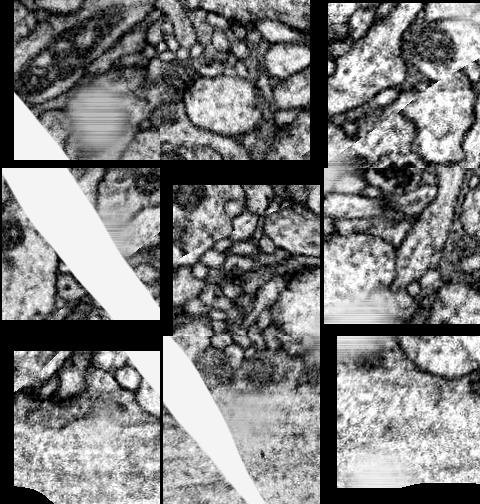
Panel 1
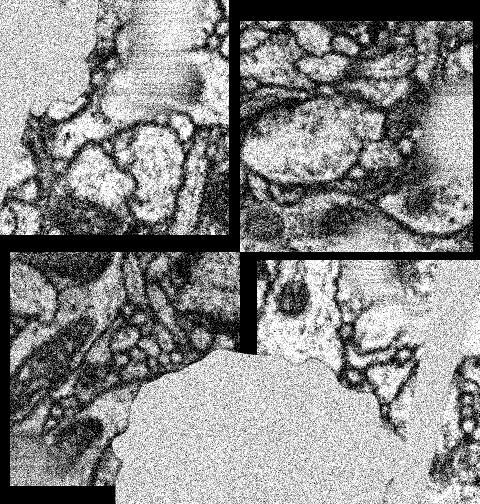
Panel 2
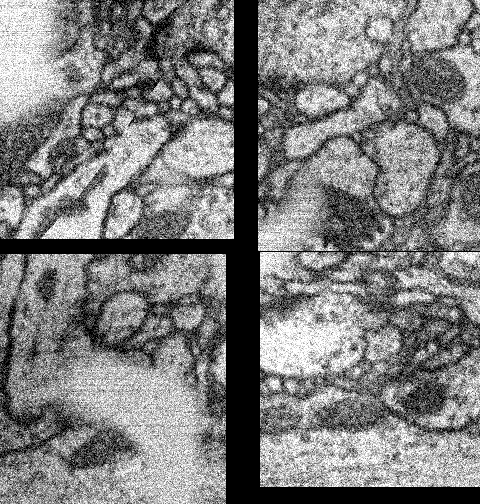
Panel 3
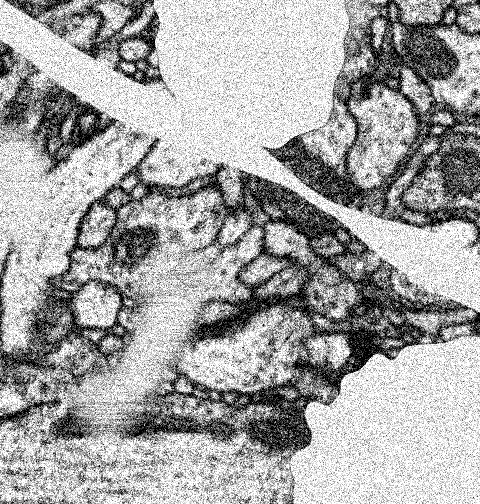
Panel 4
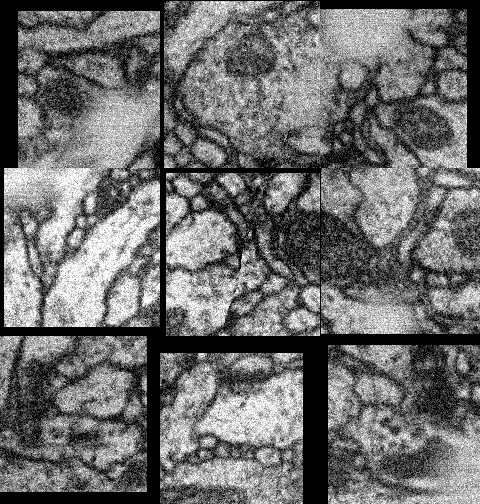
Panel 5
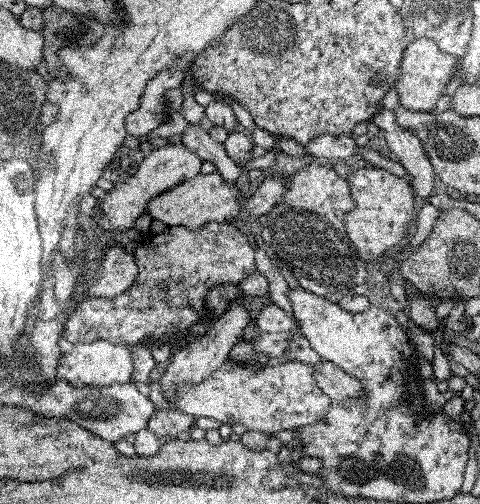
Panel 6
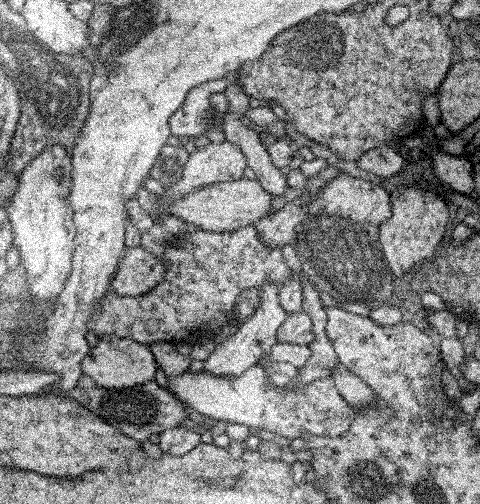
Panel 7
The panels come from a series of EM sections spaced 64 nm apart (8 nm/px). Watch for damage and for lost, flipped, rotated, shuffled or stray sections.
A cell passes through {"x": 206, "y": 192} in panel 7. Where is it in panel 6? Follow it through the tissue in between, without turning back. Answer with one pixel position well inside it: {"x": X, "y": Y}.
{"x": 207, "y": 198}

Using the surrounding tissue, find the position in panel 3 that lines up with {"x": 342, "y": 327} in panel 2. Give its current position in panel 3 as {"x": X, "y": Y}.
{"x": 95, "y": 314}

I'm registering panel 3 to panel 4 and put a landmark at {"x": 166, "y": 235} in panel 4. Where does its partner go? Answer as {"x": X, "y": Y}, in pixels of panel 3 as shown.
{"x": 192, "y": 219}

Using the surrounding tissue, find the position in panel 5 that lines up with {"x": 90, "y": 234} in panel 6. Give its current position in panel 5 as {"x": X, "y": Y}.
{"x": 85, "y": 269}

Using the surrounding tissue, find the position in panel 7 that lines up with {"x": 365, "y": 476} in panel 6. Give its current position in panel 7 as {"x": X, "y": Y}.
{"x": 385, "y": 491}

